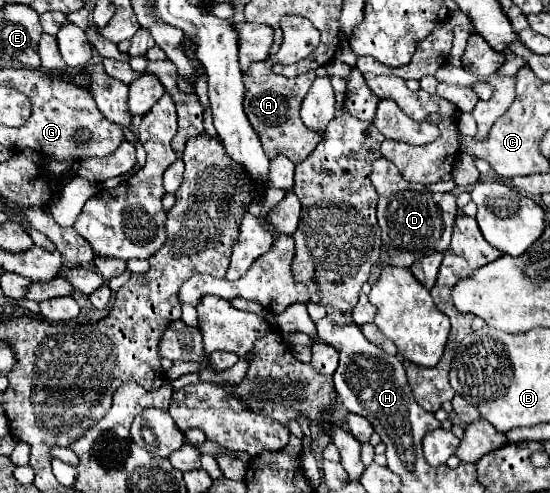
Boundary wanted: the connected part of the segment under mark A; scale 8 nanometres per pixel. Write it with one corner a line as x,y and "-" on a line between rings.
272,60
264,62
254,62
250,70
244,74
244,86
246,86
246,96
244,96
244,112
256,130
256,134
262,140
262,148
270,160
274,160
278,154
290,158
294,164
302,162
308,158
308,154
316,148
316,144
322,140
322,134
314,134
312,130
306,130
300,120
300,106
304,96
308,94
312,82
314,82
314,72
306,72
294,78
278,76
270,72

